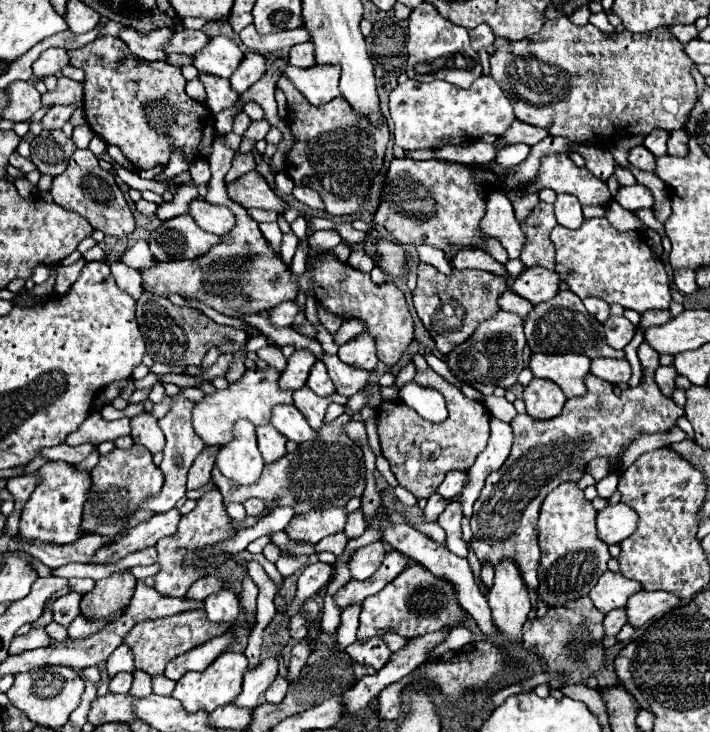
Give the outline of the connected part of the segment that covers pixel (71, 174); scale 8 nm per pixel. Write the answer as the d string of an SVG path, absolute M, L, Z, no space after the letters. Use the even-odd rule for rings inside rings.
M88 148L76 150L70 156L68 168L60 176L54 178L50 194L54 202L60 204L62 208L84 216L92 224L94 230L100 230L110 236L128 236L134 230L132 212L124 200L124 194L116 186L114 174L110 174L108 170L102 170L98 166L98 158Z

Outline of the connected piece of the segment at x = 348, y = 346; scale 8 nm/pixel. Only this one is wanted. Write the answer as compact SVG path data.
M362 332L362 334L354 336L352 340L348 340L346 344L342 344L338 350L338 356L346 364L366 368L366 370L374 370L378 364L376 342L368 332Z

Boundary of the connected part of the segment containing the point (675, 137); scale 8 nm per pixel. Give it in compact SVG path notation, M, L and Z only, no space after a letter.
M672 130L668 138L668 154L682 156L686 152L686 142L688 142L688 134L684 130Z

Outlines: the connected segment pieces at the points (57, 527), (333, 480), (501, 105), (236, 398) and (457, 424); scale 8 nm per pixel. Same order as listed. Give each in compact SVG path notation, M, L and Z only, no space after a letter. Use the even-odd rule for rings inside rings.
M48 462L46 466L42 466L40 474L42 480L22 510L20 536L24 540L38 538L54 544L68 544L78 540L78 536L82 536L80 520L82 520L82 506L86 502L86 492L90 490L90 474L80 472L64 462Z
M342 414L332 424L324 424L318 430L318 438L312 440L312 444L300 444L296 452L282 456L278 462L266 464L262 476L250 486L236 484L234 480L222 476L222 472L214 466L211 478L224 496L224 506L230 502L242 504L248 498L262 498L266 506L292 506L296 514L300 514L316 508L346 506L352 496L362 496L364 456L362 450L348 438L348 434L342 428L350 420L350 416Z
M480 76L468 90L456 88L442 80L420 84L406 80L390 92L390 116L394 120L394 144L404 150L442 148L444 144L472 142L484 134L502 136L516 120L506 94L490 76Z
M266 366L264 370L260 368L252 368L246 370L246 374L242 376L240 382L230 384L228 390L218 390L214 394L206 394L206 398L202 402L196 404L194 414L192 414L192 422L194 428L198 432L198 436L208 444L208 446L220 446L220 444L228 444L234 438L234 424L240 418L250 420L254 426L262 426L262 424L270 424L270 416L272 416L272 408L278 404L292 404L292 390L280 390L278 386L280 380L280 372Z
M422 354L414 356L414 364L418 366L416 382L420 386L434 388L442 392L448 404L448 418L444 422L428 422L402 400L384 400L378 408L376 424L382 446L382 456L390 462L390 470L394 472L400 486L412 492L416 498L428 498L440 486L446 472L450 470L468 470L476 456L484 450L490 436L490 412L482 402L466 398L456 386L448 384L442 376L438 376L424 360ZM434 442L434 444L430 444ZM436 446L436 448L434 448Z

